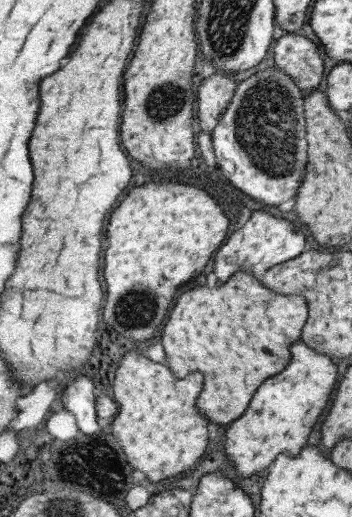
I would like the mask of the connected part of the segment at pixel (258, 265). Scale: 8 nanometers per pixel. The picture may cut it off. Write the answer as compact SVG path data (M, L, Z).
M253 211L240 229L231 233L222 246L213 254L213 274L216 284L223 284L232 274L240 270L259 279L271 266L291 260L305 249L305 234L301 227L293 227L281 217L273 217L265 211Z

